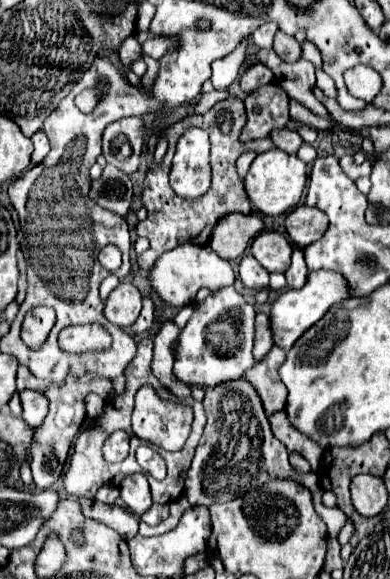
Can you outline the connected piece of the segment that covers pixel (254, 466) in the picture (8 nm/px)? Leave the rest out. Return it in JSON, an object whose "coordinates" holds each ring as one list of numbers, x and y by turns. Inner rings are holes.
{"coordinates":[[245,378,221,382,215,388,203,388,207,424,201,442,195,450,193,464,185,478,185,498,195,506,211,506,215,502,227,502,243,494,245,490,259,488,267,478,293,478,303,482,313,494,314,508,327,526,328,537,336,538,344,526,347,516,336,508,328,508,322,503,323,489,319,486,317,474,309,472,303,478,291,468,287,460,287,448,281,444,273,432,269,418,265,414,263,402,257,390],[247,474,247,476,243,476]]}

